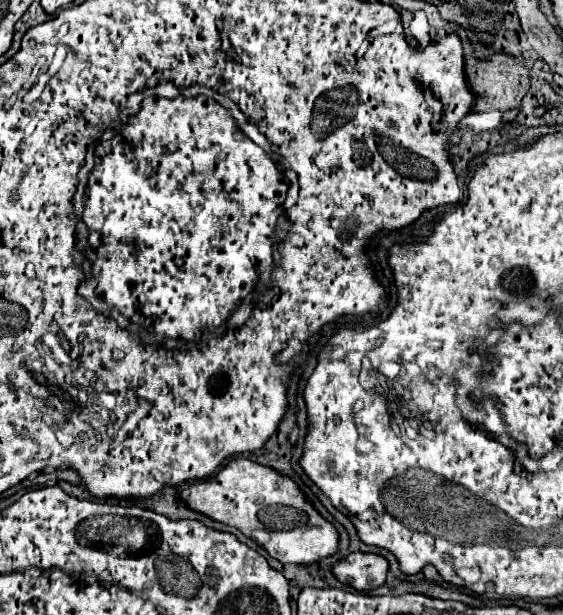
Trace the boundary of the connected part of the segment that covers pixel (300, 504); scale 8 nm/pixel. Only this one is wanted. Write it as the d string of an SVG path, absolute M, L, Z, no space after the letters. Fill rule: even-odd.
M244 457L232 459L214 479L188 485L182 497L194 511L256 539L270 557L282 563L312 563L332 557L340 549L338 529L314 509L292 477Z

